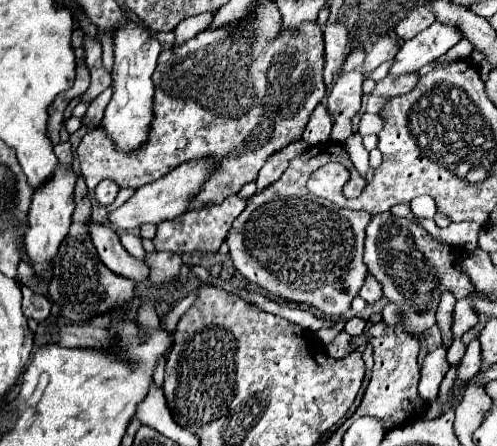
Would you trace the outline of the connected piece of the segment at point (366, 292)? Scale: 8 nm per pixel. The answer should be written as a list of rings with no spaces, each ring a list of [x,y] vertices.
[[[367,275],[367,279],[365,279],[365,285],[361,287],[359,295],[361,295],[361,297],[363,297],[363,299],[369,303],[369,305],[377,303],[377,301],[383,297],[379,281],[375,281],[375,277],[373,277],[373,275]]]

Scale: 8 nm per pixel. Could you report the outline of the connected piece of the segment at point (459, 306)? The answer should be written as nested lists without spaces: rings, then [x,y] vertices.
[[[461,299],[455,303],[453,309],[453,335],[461,337],[463,333],[467,333],[471,327],[475,327],[479,321],[477,317],[477,309],[469,299]]]

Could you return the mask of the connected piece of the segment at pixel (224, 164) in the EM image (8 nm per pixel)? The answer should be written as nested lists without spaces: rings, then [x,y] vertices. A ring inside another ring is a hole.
[[[263,5],[263,9],[259,9],[259,17],[247,17],[247,21],[243,21],[243,25],[235,25],[235,29],[205,29],[191,41],[179,45],[179,49],[171,47],[161,51],[153,73],[153,121],[147,143],[129,153],[119,151],[101,127],[87,131],[81,139],[77,159],[89,193],[93,193],[97,183],[103,179],[111,179],[119,187],[139,189],[167,175],[181,163],[211,157],[215,161],[215,171],[191,199],[189,211],[223,203],[225,197],[237,195],[245,183],[255,181],[259,169],[273,153],[301,139],[311,111],[325,95],[323,65],[321,25],[315,21],[311,25],[299,25],[295,33],[279,33],[279,9],[275,9],[275,5]]]

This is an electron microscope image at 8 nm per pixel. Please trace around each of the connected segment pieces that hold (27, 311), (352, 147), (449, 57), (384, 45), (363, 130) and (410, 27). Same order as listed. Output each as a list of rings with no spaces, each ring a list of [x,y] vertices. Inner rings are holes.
[[[21,285],[21,289],[23,289],[23,315],[35,321],[47,321],[51,311],[51,301],[45,295],[33,293],[25,285]]]
[[[353,133],[347,141],[341,141],[341,145],[343,145],[343,149],[349,153],[349,157],[351,157],[351,161],[355,163],[357,171],[359,171],[361,175],[365,175],[367,169],[369,169],[369,161],[367,161],[369,153],[367,153],[367,149],[365,149],[363,143],[361,143],[361,135],[359,135],[359,133]]]
[[[461,39],[461,41],[459,41],[451,51],[447,51],[447,55],[443,55],[439,61],[457,61],[457,59],[467,59],[471,53],[473,53],[471,41]]]
[[[381,37],[381,39],[371,47],[371,51],[369,51],[367,57],[365,57],[363,75],[367,78],[375,67],[379,67],[381,63],[385,63],[387,59],[393,59],[395,53],[397,53],[395,41],[393,41],[391,37]]]
[[[365,113],[361,117],[361,123],[359,123],[359,133],[361,135],[371,135],[371,133],[379,133],[379,129],[383,127],[383,119],[379,115],[371,115],[371,113]]]
[[[415,7],[407,13],[407,17],[397,25],[395,33],[403,39],[415,37],[419,31],[429,27],[429,21],[435,21],[435,15],[431,13],[429,7]]]

